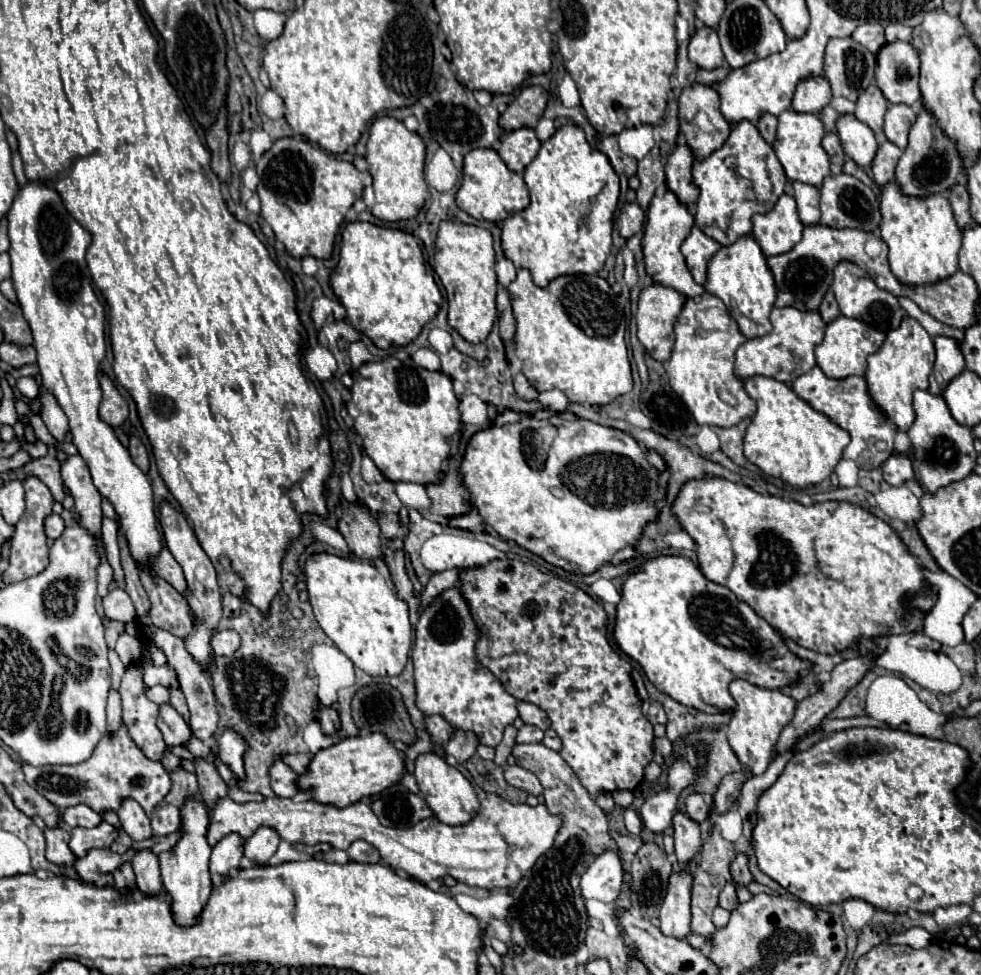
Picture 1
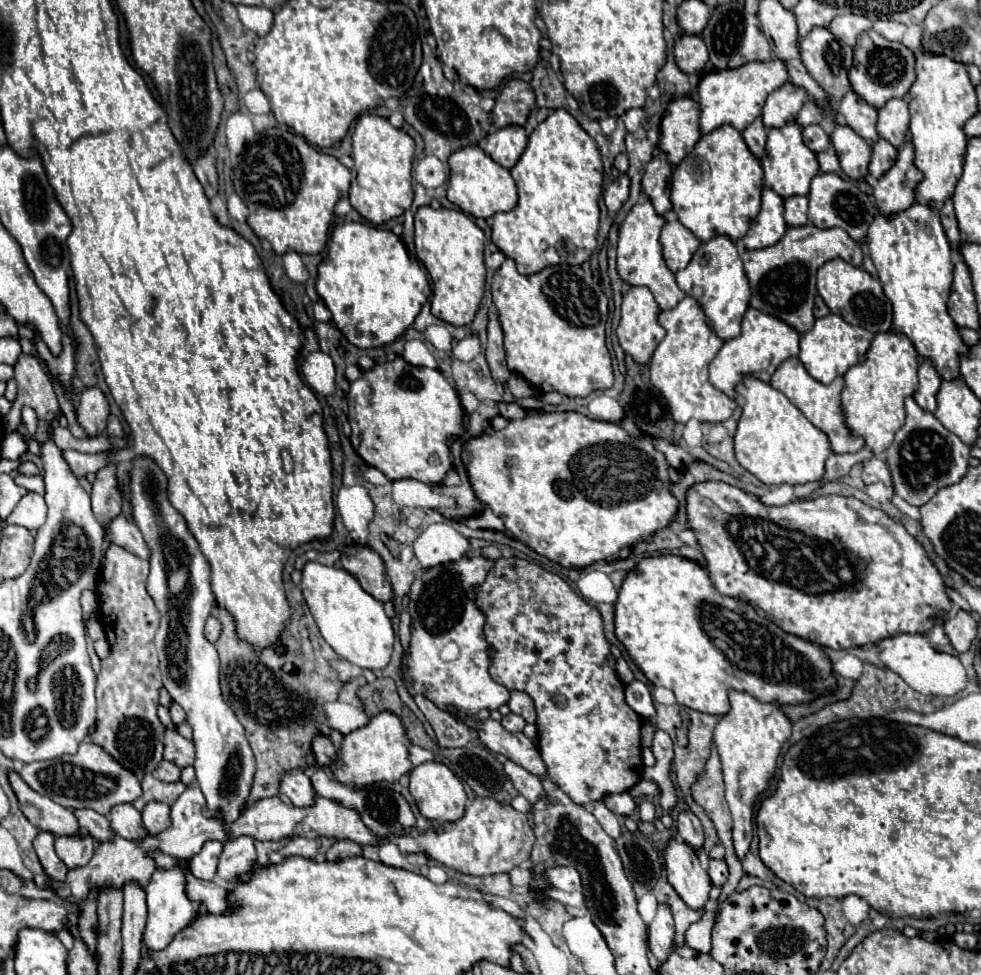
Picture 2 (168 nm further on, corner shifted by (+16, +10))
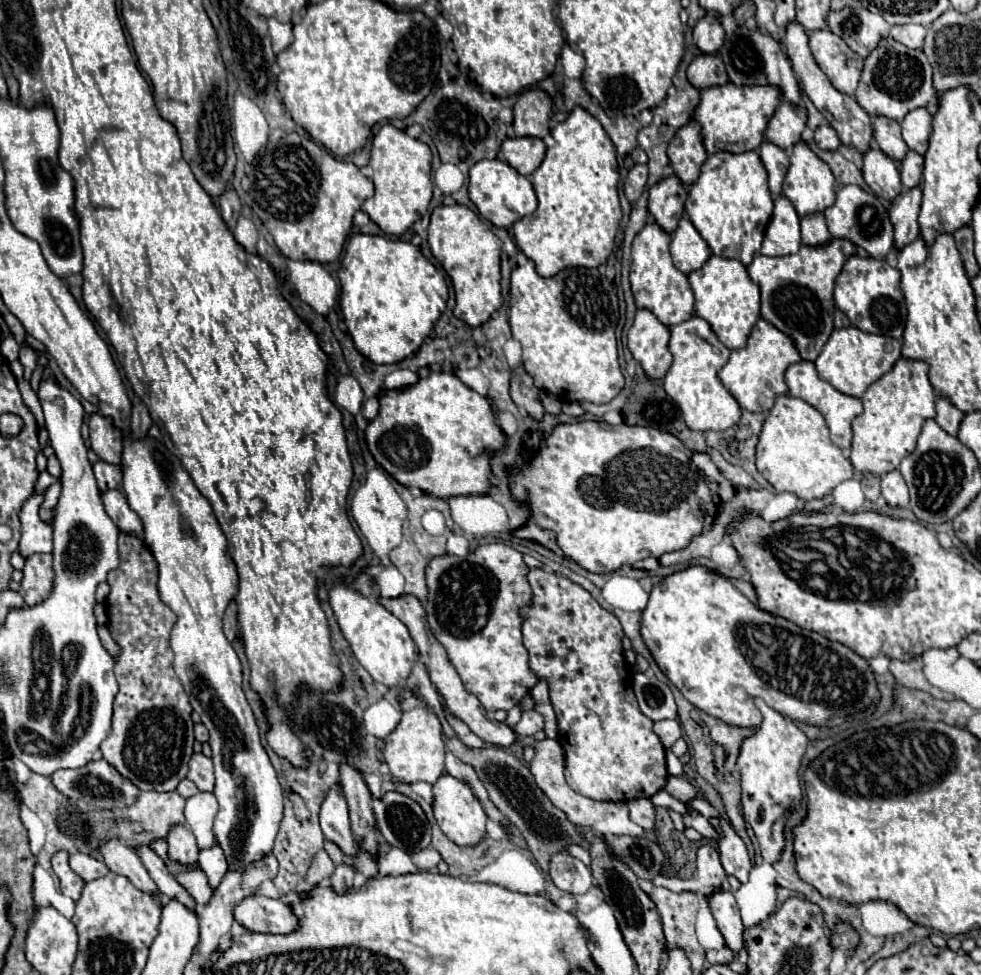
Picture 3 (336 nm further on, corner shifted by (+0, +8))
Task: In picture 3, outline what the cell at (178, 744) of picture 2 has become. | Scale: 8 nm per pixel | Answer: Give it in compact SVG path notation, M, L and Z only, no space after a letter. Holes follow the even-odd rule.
M194 754L188 764L188 780L192 780L200 792L214 790L214 766L212 760L204 754Z

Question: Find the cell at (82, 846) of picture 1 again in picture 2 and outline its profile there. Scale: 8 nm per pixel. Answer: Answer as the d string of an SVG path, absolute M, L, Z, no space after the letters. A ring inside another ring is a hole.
M80 830L80 836L56 836L56 854L68 868L84 866L94 854L94 838Z

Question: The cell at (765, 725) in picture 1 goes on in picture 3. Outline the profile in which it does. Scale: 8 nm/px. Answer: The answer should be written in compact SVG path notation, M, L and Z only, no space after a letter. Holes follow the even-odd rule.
M760 698L756 700L756 706L760 708L764 722L756 728L756 734L744 740L742 752L738 756L738 770L742 774L742 810L746 822L752 826L758 838L762 858L770 864L776 864L780 860L784 846L774 844L772 826L790 808L802 802L798 772L800 772L804 752L808 748L808 738L790 718L784 718L780 712L768 708Z

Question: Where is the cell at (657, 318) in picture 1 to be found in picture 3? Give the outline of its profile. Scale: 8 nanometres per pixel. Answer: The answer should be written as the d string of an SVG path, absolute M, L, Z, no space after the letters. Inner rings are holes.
M638 310L628 330L628 350L640 362L648 378L664 378L672 364L668 350L670 330L650 310Z

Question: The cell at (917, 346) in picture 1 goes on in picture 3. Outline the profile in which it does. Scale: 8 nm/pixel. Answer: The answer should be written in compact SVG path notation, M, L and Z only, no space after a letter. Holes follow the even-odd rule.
M900 358L894 368L884 374L880 380L876 380L864 394L862 404L864 404L864 412L852 422L852 446L850 446L850 462L852 468L860 474L874 474L874 476L882 476L888 474L892 470L896 470L900 466L900 462L916 448L916 440L918 434L924 426L924 422L928 418L936 416L934 410L934 402L936 402L936 392L928 380L928 366L924 362L912 362L906 358Z

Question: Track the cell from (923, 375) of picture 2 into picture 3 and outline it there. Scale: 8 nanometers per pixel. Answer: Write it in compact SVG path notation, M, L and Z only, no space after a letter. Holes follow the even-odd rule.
M946 398L936 400L936 418L934 420L944 432L948 432L950 436L956 436L962 418L964 418L964 414L958 408L954 408Z

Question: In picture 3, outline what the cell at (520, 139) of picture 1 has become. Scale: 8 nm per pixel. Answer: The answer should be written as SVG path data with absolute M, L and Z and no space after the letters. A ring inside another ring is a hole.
M506 138L502 144L504 160L522 176L530 176L544 160L546 146L540 138Z

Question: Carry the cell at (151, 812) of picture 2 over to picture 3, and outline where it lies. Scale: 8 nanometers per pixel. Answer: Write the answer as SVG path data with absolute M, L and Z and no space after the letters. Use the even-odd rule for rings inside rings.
M174 826L168 834L168 858L184 866L198 864L198 846L194 834L186 826Z

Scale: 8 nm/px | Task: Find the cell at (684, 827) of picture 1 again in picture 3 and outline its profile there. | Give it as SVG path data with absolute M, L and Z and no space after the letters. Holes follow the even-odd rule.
M720 890L720 892L712 894L712 898L708 898L708 906L710 906L710 912L712 912L724 940L726 940L726 946L732 952L742 952L746 948L744 924L740 920L740 910L736 906L732 892Z

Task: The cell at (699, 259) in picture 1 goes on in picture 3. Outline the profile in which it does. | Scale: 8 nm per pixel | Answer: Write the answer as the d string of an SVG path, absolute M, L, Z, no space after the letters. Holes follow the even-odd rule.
M682 218L676 232L672 234L672 244L670 244L672 260L674 266L688 274L692 270L698 270L704 266L704 262L710 258L710 248L702 240L702 236L696 232L690 220Z

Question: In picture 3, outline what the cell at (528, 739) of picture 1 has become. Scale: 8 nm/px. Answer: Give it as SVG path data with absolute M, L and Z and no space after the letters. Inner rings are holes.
M528 710L528 712L522 714L520 722L514 726L514 732L522 734L522 736L534 736L542 728L544 728L542 714L538 714L536 710Z

